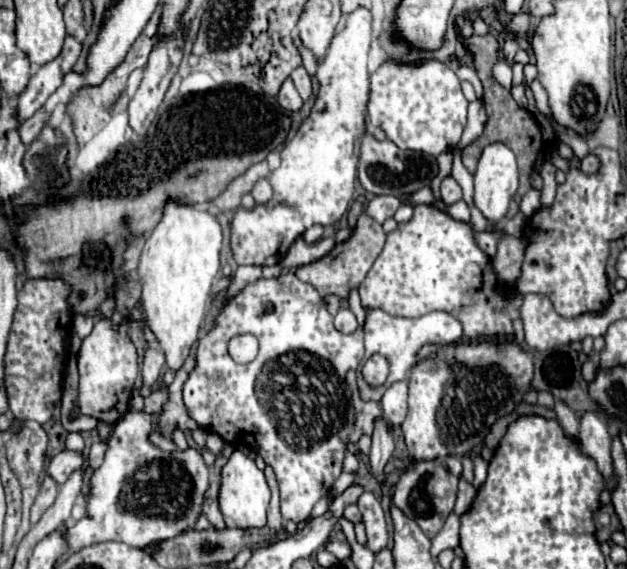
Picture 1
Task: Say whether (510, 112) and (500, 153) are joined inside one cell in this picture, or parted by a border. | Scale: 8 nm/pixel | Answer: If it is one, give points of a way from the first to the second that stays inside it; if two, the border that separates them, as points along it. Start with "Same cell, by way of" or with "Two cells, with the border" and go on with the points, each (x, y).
Two cells, with the border (473, 173), (477, 170), (478, 160), (487, 143), (503, 141), (516, 155), (519, 168), (519, 188), (513, 201)

